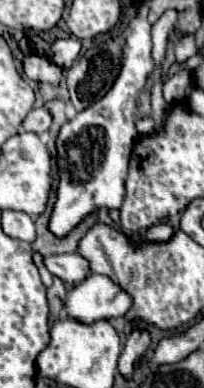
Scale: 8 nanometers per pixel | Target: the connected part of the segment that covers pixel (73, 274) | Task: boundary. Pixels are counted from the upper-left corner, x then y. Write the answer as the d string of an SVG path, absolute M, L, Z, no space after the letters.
M79 253L45 257L45 267L65 283L81 283L89 275L89 261Z

